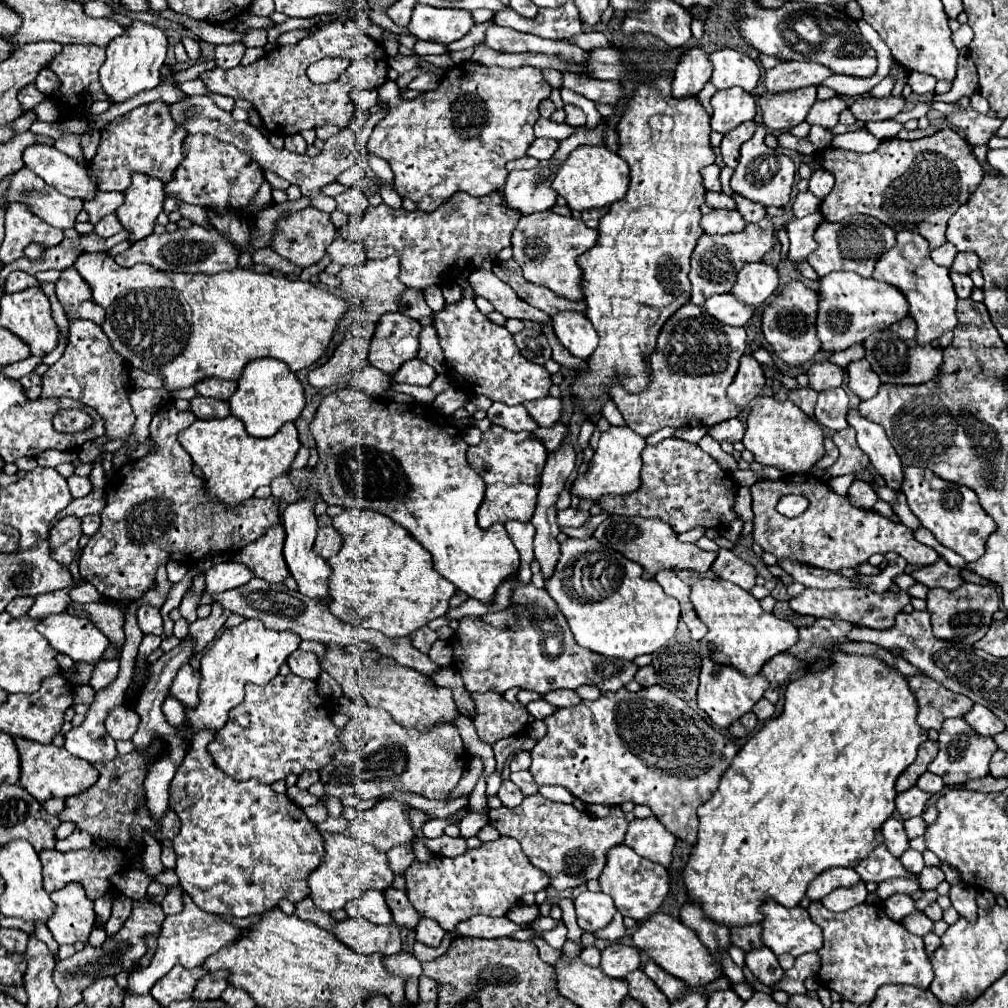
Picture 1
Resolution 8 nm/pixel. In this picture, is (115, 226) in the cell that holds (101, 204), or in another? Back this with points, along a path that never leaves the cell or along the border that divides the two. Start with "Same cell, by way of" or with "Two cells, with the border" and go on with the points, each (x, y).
Two cells, with the border (94, 225), (97, 224), (97, 222), (99, 222), (101, 218), (107, 217), (109, 214), (112, 213), (116, 213)

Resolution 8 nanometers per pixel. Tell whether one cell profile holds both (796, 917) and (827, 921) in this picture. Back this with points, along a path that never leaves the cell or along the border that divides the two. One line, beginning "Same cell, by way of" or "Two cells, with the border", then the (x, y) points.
Two cells, with the border (808, 910), (811, 920), (822, 930), (823, 947), (818, 953)

